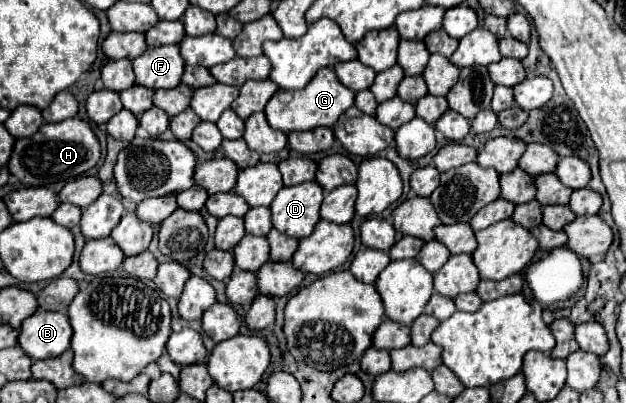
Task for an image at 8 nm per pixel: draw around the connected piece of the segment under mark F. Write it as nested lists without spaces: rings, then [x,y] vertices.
[[[149,46],[133,60],[137,84],[147,88],[175,88],[181,82],[185,62],[179,46]]]

